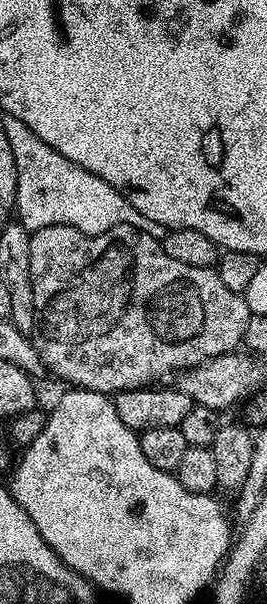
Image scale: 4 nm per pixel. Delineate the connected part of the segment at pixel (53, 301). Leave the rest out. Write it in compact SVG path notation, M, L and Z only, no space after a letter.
M123 224L108 228L108 232L100 232L84 236L71 226L49 226L33 231L30 235L30 279L32 280L32 296L34 297L34 317L36 319L37 333L32 341L38 350L38 355L44 360L47 371L51 375L70 382L71 387L83 390L95 390L107 396L113 396L120 390L138 390L142 386L150 386L157 378L165 376L169 370L181 372L192 370L221 354L233 354L243 345L242 337L251 316L249 305L243 295L232 292L220 280L217 269L193 267L192 264L182 264L172 259L165 252L163 243L152 235L137 230L134 226Z

